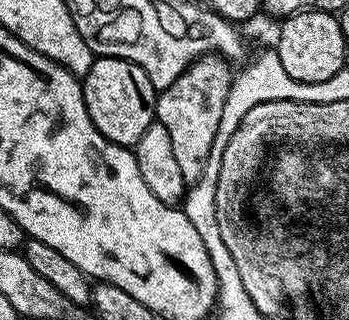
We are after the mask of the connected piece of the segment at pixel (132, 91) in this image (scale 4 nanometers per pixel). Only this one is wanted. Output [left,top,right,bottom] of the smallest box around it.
[80,56,156,146]

